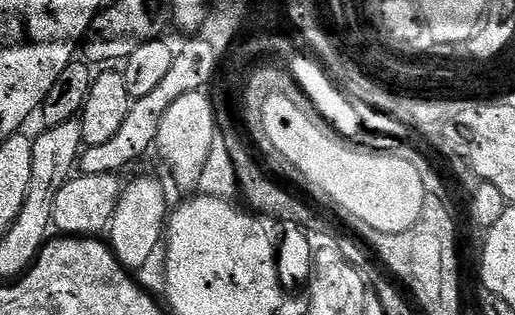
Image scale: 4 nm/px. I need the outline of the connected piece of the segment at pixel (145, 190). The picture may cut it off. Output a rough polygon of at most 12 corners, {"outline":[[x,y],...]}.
{"outline":[[157,179],[124,184],[107,232],[137,273],[158,254],[171,206]]}

